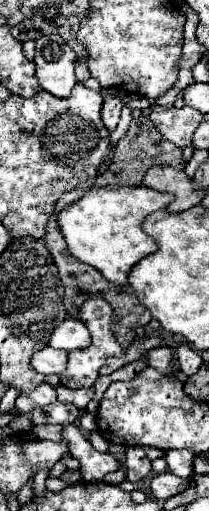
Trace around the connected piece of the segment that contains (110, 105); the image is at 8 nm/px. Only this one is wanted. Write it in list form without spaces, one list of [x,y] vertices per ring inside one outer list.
[[[106,97],[106,99],[104,99],[102,121],[104,121],[104,125],[106,125],[108,131],[112,131],[112,129],[118,125],[120,109],[122,109],[122,101],[120,101],[118,97]]]

